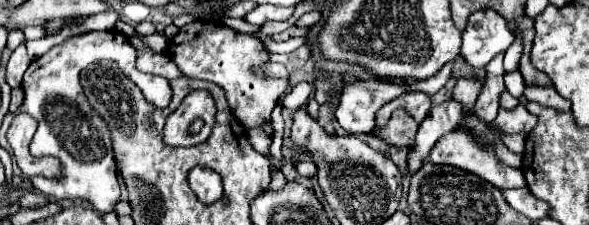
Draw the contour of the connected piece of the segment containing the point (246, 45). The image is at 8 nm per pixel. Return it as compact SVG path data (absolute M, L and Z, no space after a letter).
M203 20L187 24L179 30L173 40L169 40L167 50L171 52L171 60L187 78L203 78L223 86L229 96L233 116L241 124L245 124L245 128L259 126L263 120L267 120L271 116L271 110L277 106L279 98L289 88L289 80L255 76L253 68L265 62L265 54L261 52L261 40L233 32L223 24L207 24Z

